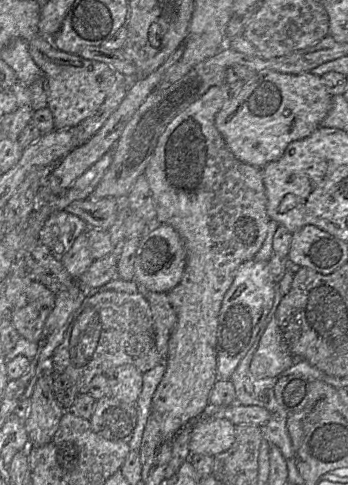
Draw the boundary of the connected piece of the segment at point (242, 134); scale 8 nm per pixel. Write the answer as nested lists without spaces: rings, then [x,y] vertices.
[[[262,71],[255,74],[235,97],[228,98],[215,117],[215,126],[229,150],[238,160],[263,168],[267,163],[279,160],[288,144],[309,136],[319,127],[330,109],[331,97],[322,79],[311,72],[282,74]]]

